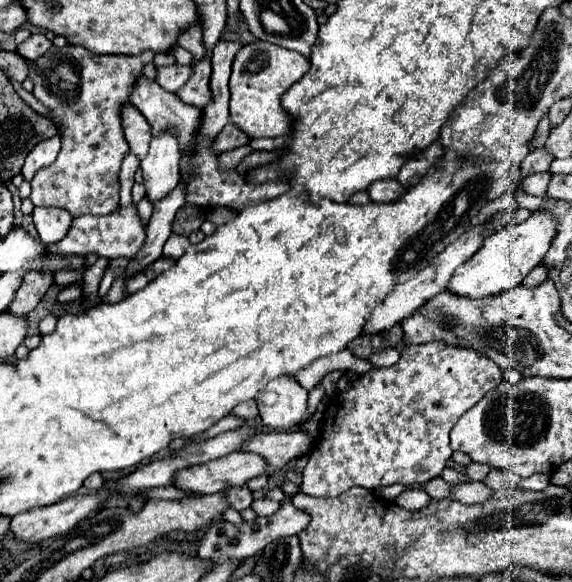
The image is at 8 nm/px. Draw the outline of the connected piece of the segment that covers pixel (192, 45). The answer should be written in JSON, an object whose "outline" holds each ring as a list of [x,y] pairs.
{"outline":[[[189,28],[187,32],[183,32],[183,36],[179,36],[179,44],[181,48],[189,50],[193,54],[193,62],[197,64],[201,58],[207,56],[207,50],[203,46],[203,36],[201,36],[201,30],[197,28]]]}

